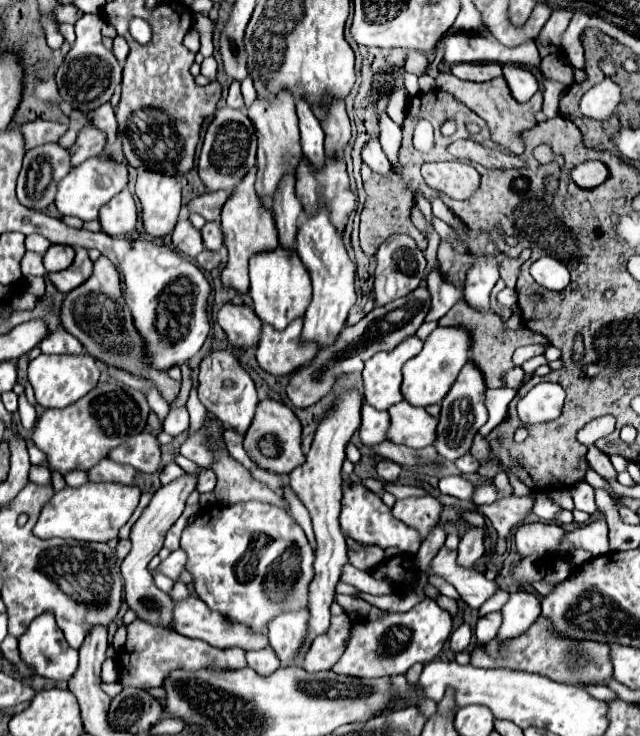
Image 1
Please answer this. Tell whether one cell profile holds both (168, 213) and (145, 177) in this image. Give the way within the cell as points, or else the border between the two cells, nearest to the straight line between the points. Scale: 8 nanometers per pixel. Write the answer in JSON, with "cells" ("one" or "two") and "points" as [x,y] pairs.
{"cells":"one","points":[[156,195]]}

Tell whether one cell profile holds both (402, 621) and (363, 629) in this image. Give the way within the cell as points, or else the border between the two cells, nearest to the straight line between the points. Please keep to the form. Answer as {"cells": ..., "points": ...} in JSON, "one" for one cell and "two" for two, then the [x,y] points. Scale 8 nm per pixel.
{"cells":"one","points":[[388,623]]}

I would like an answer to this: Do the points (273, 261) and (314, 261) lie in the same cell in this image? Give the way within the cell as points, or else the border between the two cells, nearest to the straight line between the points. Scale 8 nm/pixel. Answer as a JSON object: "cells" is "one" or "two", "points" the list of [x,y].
{"cells":"two","points":[[294,252],[298,253],[301,265],[308,270],[309,281],[312,285],[311,302],[303,318]]}

